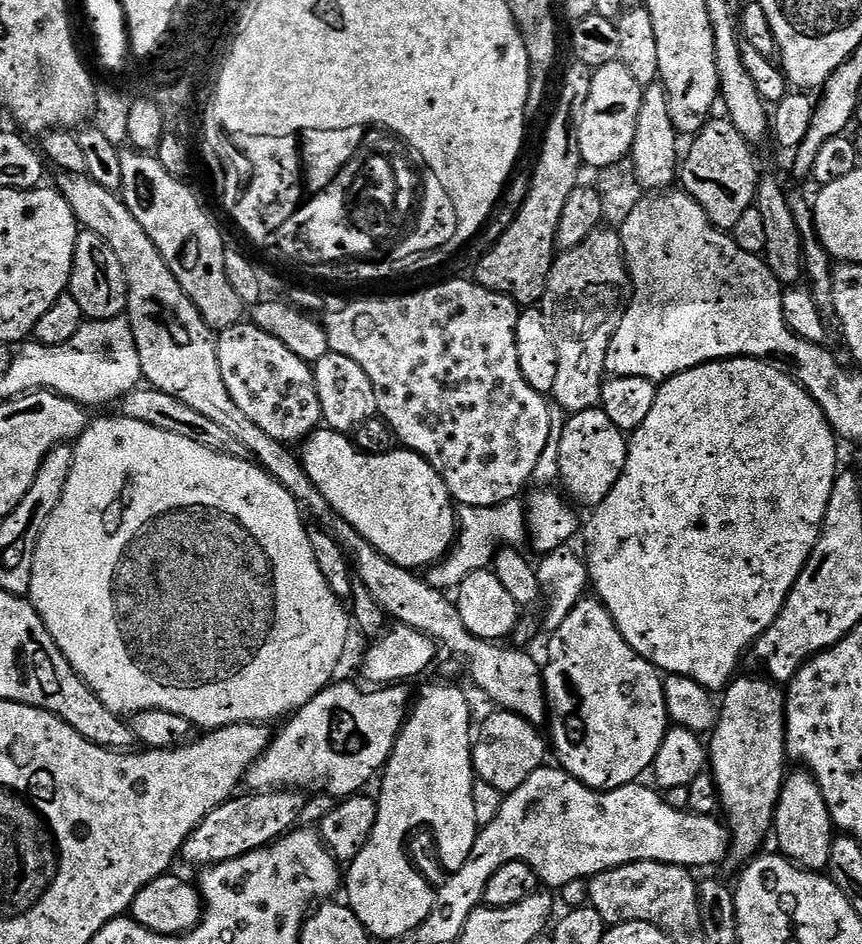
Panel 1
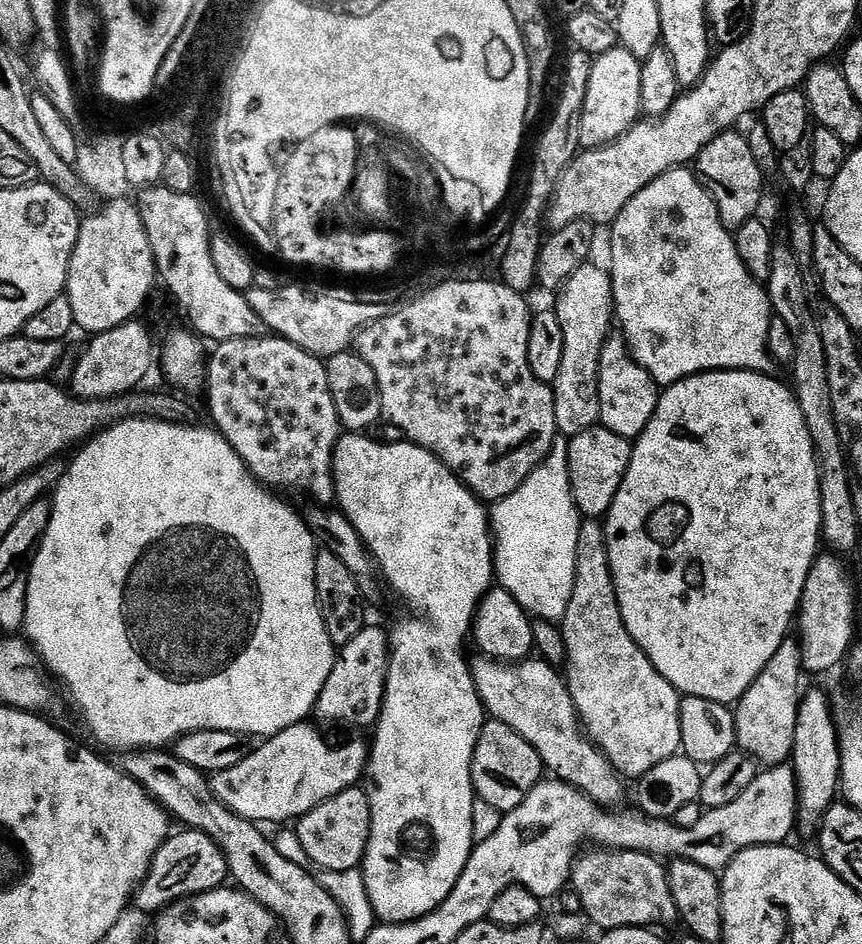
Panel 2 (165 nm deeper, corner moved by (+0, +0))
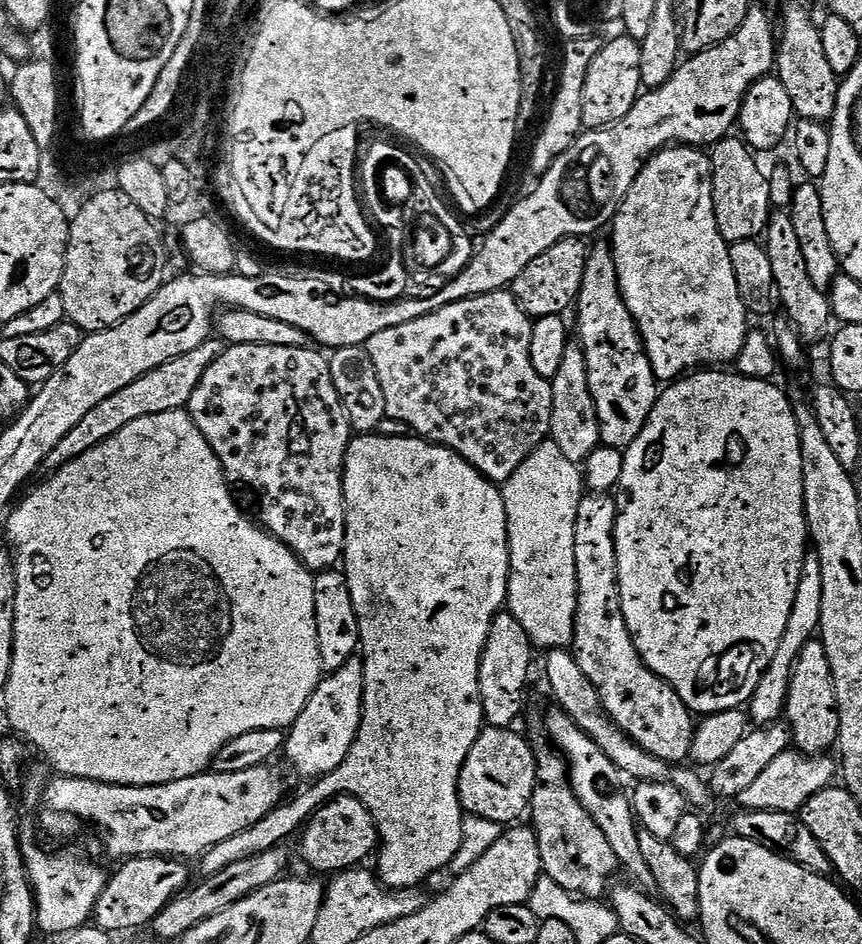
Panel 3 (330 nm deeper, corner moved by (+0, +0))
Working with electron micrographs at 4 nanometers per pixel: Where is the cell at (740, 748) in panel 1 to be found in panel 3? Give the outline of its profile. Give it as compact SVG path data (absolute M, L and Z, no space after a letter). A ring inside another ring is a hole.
M809 554L804 558L804 572L800 575L800 586L794 600L794 610L790 610L790 622L786 622L786 634L782 634L778 654L774 654L770 666L762 674L762 678L752 692L752 699L746 708L747 715L753 725L771 726L785 715L796 664L803 654L804 647L819 633L821 614L822 574L815 555Z

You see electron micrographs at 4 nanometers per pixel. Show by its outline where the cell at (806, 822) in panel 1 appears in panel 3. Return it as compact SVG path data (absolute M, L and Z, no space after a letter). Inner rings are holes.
M814 638L804 647L803 654L796 664L789 692L786 720L790 725L794 744L805 756L820 758L828 747L835 745L840 738L840 715L836 705L836 691L832 681L832 671L824 643Z

